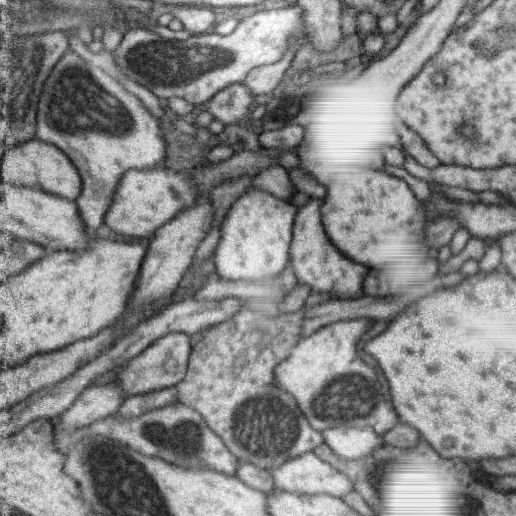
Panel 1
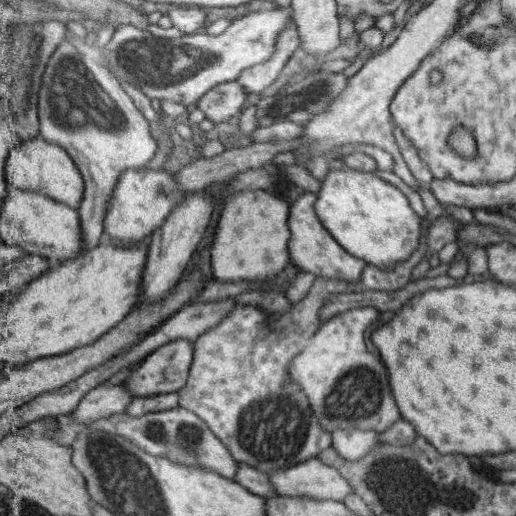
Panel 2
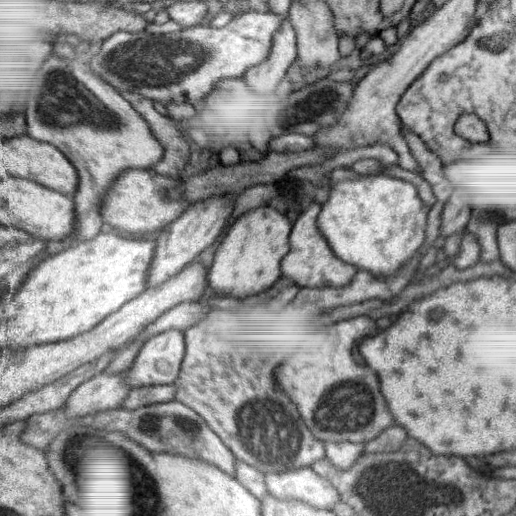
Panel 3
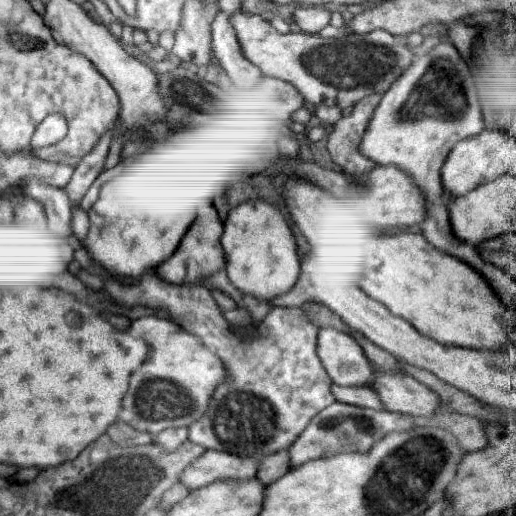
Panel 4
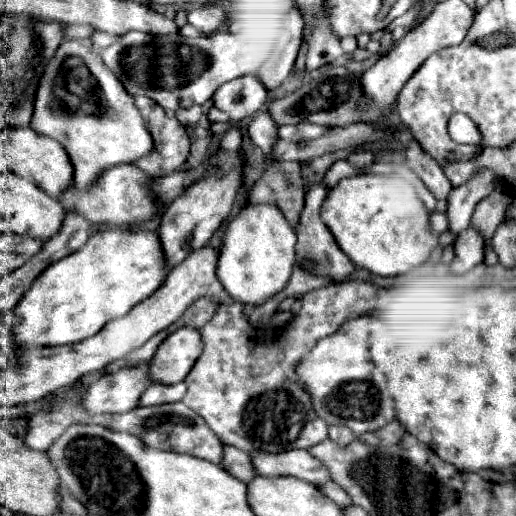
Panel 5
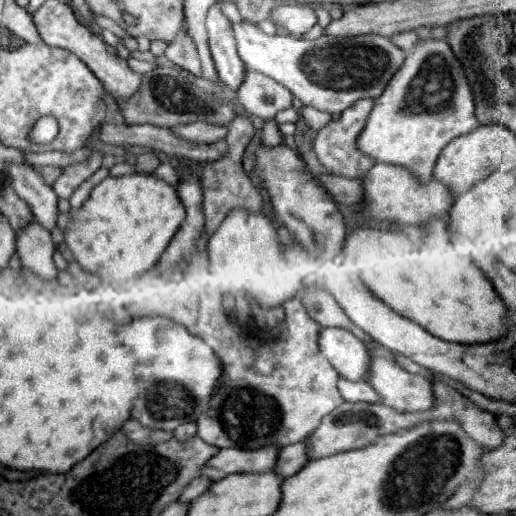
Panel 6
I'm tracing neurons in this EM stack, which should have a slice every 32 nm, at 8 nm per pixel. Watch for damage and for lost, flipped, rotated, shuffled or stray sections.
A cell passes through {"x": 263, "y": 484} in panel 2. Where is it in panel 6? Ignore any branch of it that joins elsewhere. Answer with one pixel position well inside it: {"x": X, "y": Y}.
{"x": 290, "y": 460}

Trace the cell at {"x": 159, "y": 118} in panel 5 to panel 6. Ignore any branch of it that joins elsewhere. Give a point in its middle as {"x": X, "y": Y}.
{"x": 336, "y": 148}

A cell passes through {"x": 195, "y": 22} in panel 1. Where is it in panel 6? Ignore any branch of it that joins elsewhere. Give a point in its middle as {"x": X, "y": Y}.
{"x": 298, "y": 19}

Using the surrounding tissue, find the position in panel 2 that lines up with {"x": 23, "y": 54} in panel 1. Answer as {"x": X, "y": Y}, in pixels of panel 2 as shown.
{"x": 20, "y": 46}

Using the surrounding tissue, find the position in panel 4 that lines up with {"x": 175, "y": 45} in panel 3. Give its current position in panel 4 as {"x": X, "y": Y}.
{"x": 326, "y": 50}

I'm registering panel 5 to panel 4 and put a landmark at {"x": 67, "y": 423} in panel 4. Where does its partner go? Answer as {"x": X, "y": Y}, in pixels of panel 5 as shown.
{"x": 448, "y": 423}

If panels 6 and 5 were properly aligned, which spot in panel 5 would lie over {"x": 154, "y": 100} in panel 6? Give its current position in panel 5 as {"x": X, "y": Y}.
{"x": 352, "y": 99}

